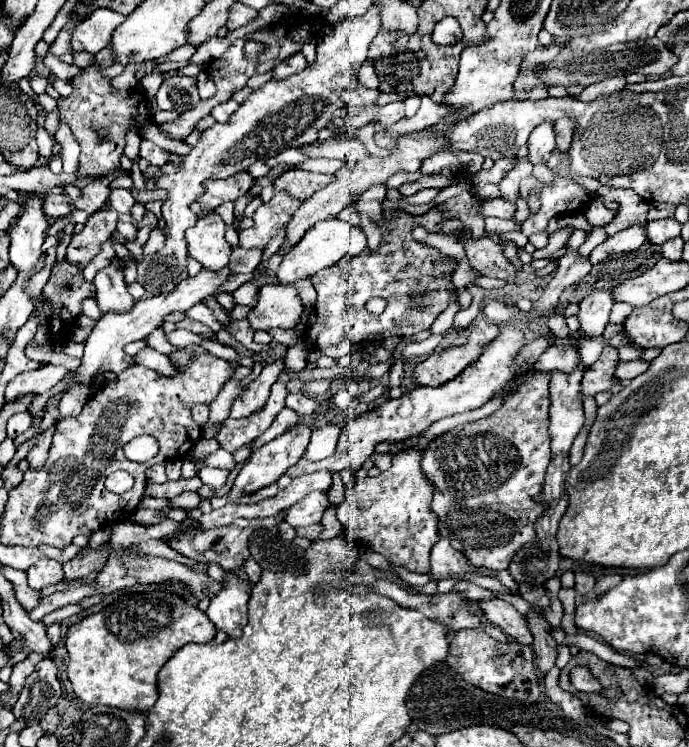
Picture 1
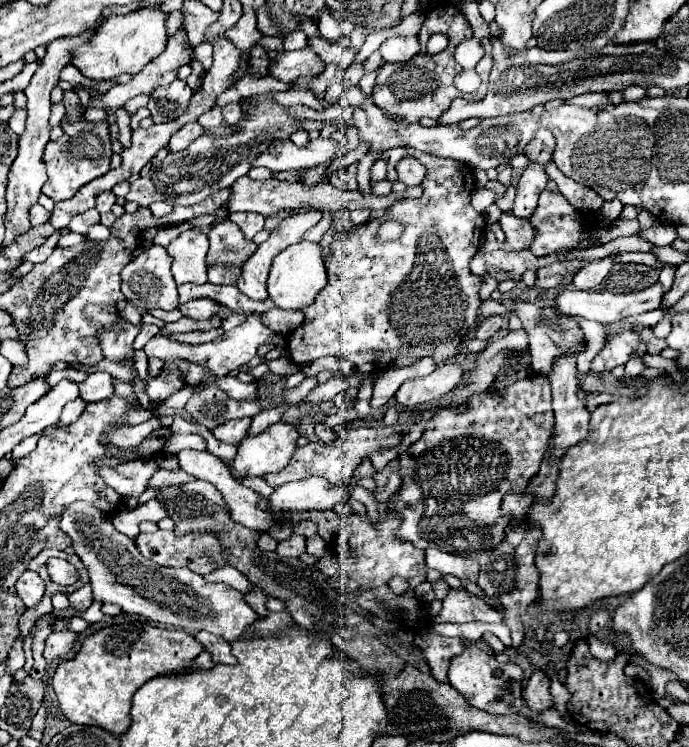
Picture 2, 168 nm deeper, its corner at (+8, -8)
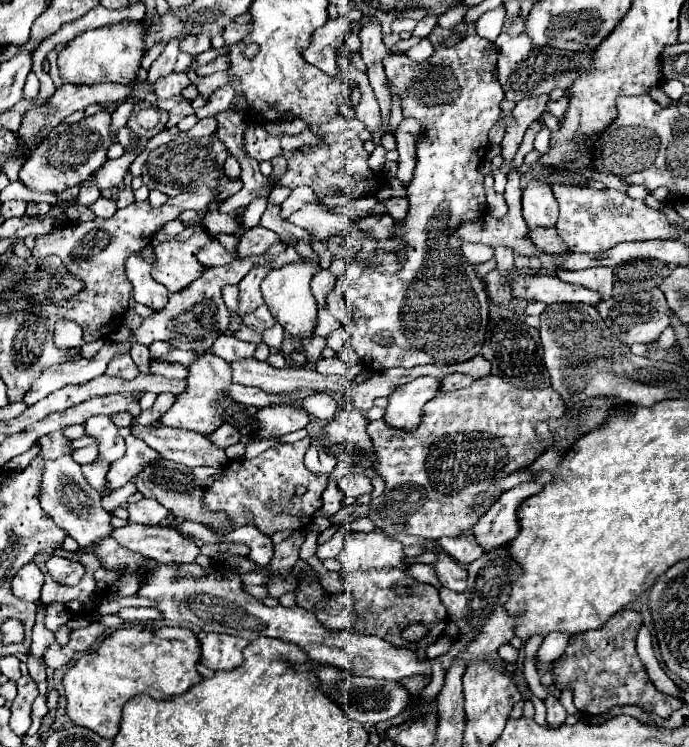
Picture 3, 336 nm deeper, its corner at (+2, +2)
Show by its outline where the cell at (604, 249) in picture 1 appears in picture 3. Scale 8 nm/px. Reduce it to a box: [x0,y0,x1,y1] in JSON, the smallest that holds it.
[557,268,613,298]

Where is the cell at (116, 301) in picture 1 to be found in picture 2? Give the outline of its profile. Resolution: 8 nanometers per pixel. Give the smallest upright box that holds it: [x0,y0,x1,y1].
[99,316,139,360]

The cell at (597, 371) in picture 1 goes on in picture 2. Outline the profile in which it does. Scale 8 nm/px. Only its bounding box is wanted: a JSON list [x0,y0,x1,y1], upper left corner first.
[591,324,645,376]

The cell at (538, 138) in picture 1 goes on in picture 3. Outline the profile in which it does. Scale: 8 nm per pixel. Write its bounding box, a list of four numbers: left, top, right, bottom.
[523,180,559,228]

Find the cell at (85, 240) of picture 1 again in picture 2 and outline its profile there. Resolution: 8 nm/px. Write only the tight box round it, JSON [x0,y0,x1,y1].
[69,210,99,234]

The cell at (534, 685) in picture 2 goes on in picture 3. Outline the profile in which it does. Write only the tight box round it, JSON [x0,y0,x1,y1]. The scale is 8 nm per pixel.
[545,696,567,726]

